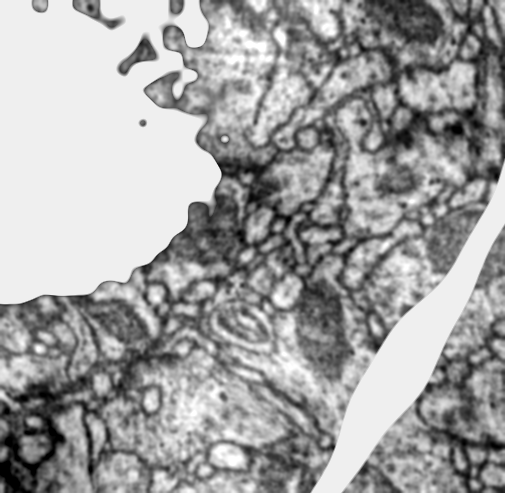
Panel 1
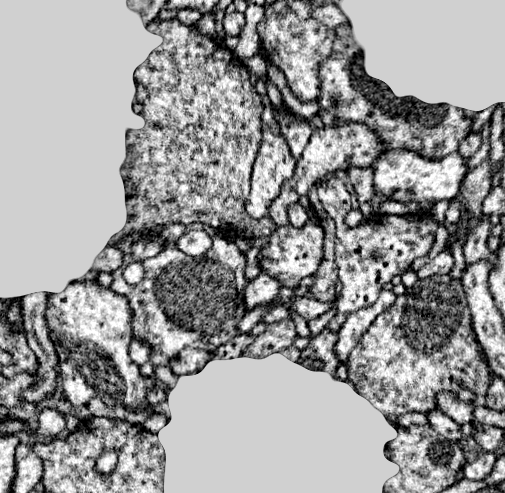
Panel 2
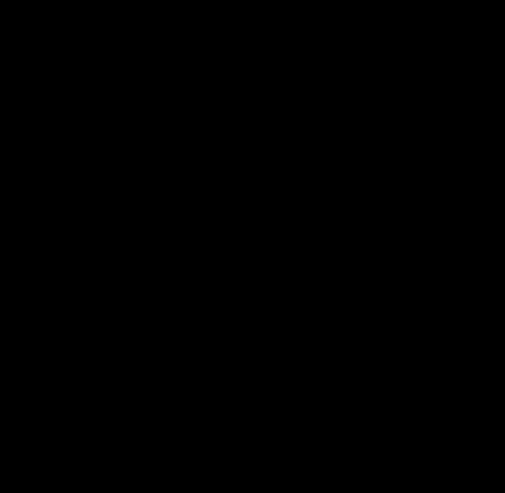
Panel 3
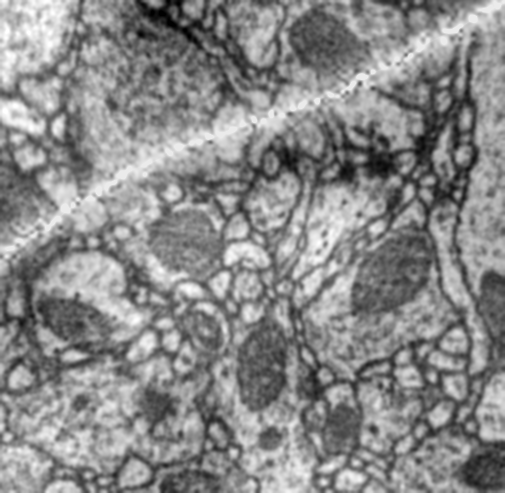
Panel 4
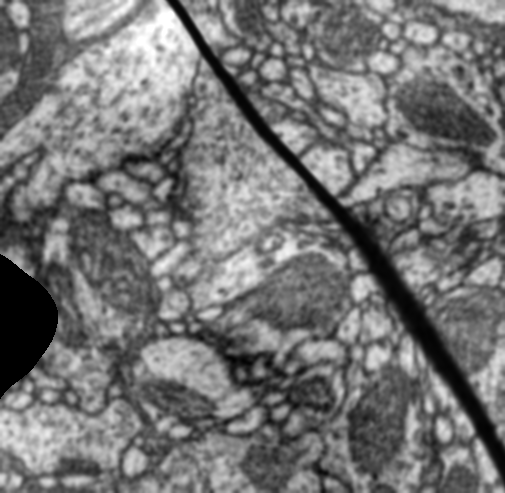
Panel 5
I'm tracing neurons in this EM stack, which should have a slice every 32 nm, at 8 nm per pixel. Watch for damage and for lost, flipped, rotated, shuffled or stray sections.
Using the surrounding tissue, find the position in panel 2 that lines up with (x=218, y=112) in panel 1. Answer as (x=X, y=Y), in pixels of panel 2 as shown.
(x=218, y=173)

